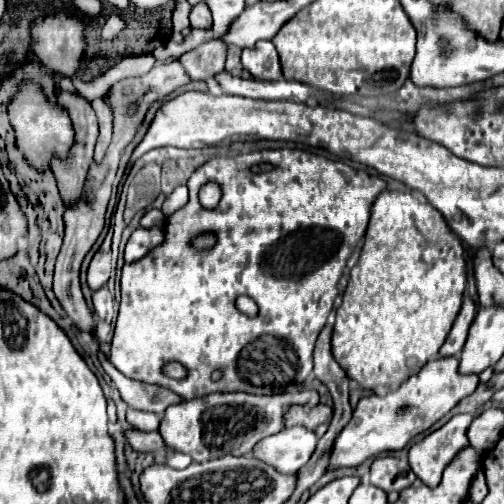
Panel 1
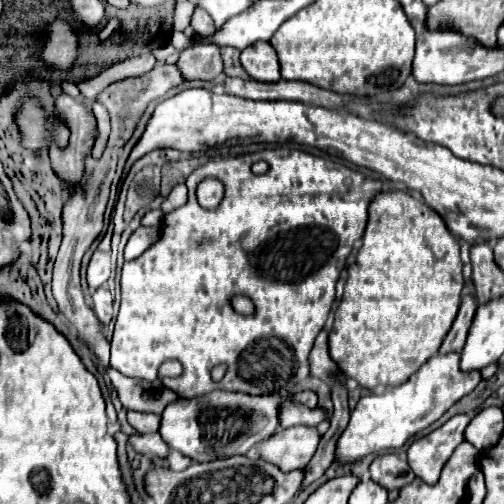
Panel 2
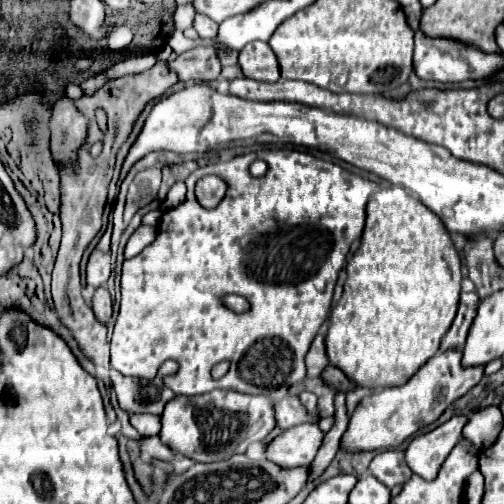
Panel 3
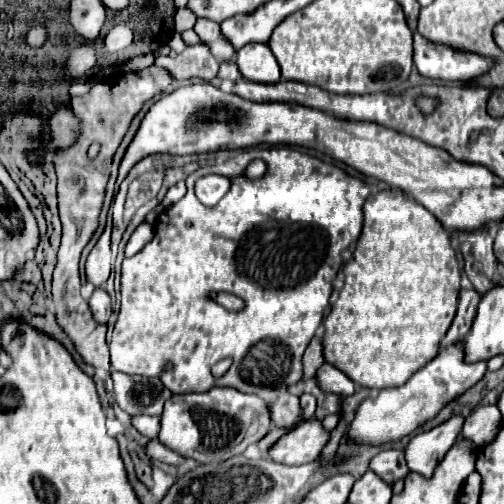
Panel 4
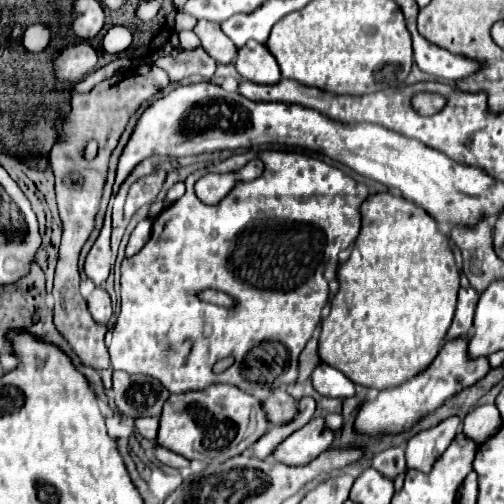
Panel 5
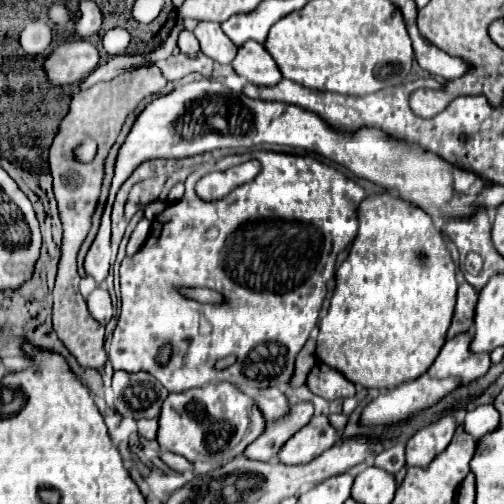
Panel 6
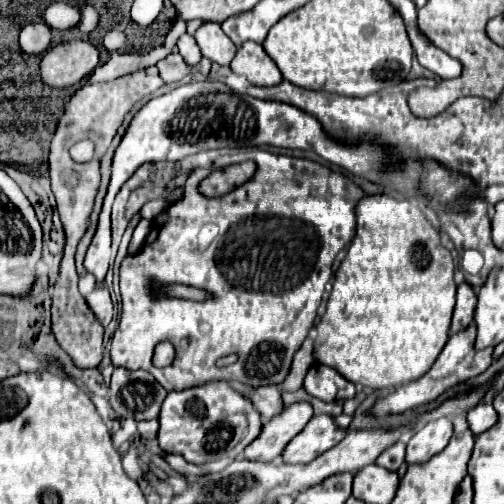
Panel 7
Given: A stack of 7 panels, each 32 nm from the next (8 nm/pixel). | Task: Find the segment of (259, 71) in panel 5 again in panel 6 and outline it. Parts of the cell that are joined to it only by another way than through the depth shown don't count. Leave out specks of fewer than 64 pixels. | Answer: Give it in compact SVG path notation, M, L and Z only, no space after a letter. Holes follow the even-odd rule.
M254 40L238 48L238 54L232 60L232 66L240 76L244 76L252 84L268 86L268 84L278 84L282 80L282 74L274 58L268 54L268 50L262 44Z

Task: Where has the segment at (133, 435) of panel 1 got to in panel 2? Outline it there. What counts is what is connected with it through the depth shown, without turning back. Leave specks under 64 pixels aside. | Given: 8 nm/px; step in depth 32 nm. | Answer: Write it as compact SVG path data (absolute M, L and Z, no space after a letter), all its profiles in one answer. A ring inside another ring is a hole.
M154 432L154 434L132 434L128 438L128 442L140 454L146 454L146 456L152 454L152 456L162 456L162 458L168 456L168 446L164 444L164 440L158 432Z

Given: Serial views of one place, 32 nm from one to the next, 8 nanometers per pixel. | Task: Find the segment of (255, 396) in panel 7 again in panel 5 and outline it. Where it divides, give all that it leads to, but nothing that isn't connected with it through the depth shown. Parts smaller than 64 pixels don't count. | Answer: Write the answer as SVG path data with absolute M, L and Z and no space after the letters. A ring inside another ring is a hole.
M274 390L272 396L264 402L264 410L272 424L286 424L288 420L294 420L296 404L296 398L292 398L288 392Z

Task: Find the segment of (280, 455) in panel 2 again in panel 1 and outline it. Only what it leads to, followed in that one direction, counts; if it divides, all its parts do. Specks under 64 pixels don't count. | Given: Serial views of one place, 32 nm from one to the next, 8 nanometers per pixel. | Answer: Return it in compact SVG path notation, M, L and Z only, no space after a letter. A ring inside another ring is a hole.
M284 428L276 436L260 440L252 456L264 460L266 464L272 464L276 472L292 474L310 460L316 442L318 442L316 434L308 428Z

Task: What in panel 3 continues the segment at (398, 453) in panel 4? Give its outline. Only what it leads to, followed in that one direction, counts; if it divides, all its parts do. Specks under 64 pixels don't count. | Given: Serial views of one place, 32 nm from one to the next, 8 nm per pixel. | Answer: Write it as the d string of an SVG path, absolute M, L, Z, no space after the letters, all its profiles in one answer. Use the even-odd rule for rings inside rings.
M386 450L376 454L370 464L370 474L376 476L376 480L380 480L388 488L406 484L412 478L412 470L404 460L402 450Z

